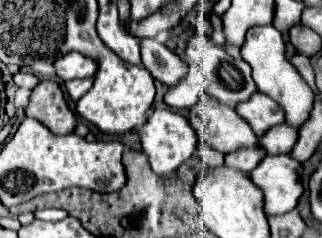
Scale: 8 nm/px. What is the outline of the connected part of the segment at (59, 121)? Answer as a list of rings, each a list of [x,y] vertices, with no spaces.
[[[45,80],[35,86],[25,114],[39,120],[55,134],[71,134],[77,126],[75,112],[69,108],[59,84],[53,80]]]

